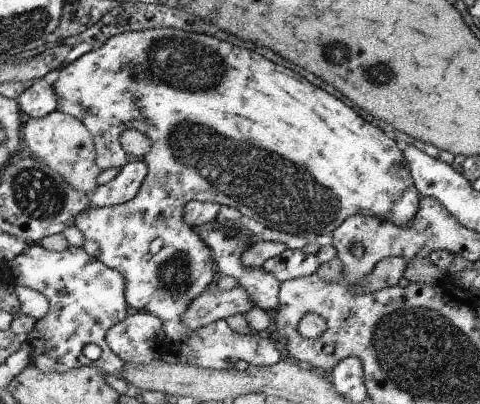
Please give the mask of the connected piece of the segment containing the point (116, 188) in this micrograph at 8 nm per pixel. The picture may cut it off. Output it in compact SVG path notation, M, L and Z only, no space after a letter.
M138 158L130 160L126 166L122 166L120 174L110 180L108 184L100 186L96 192L88 196L90 208L114 208L114 206L126 206L126 202L134 200L140 192L140 184L146 178L146 164Z

